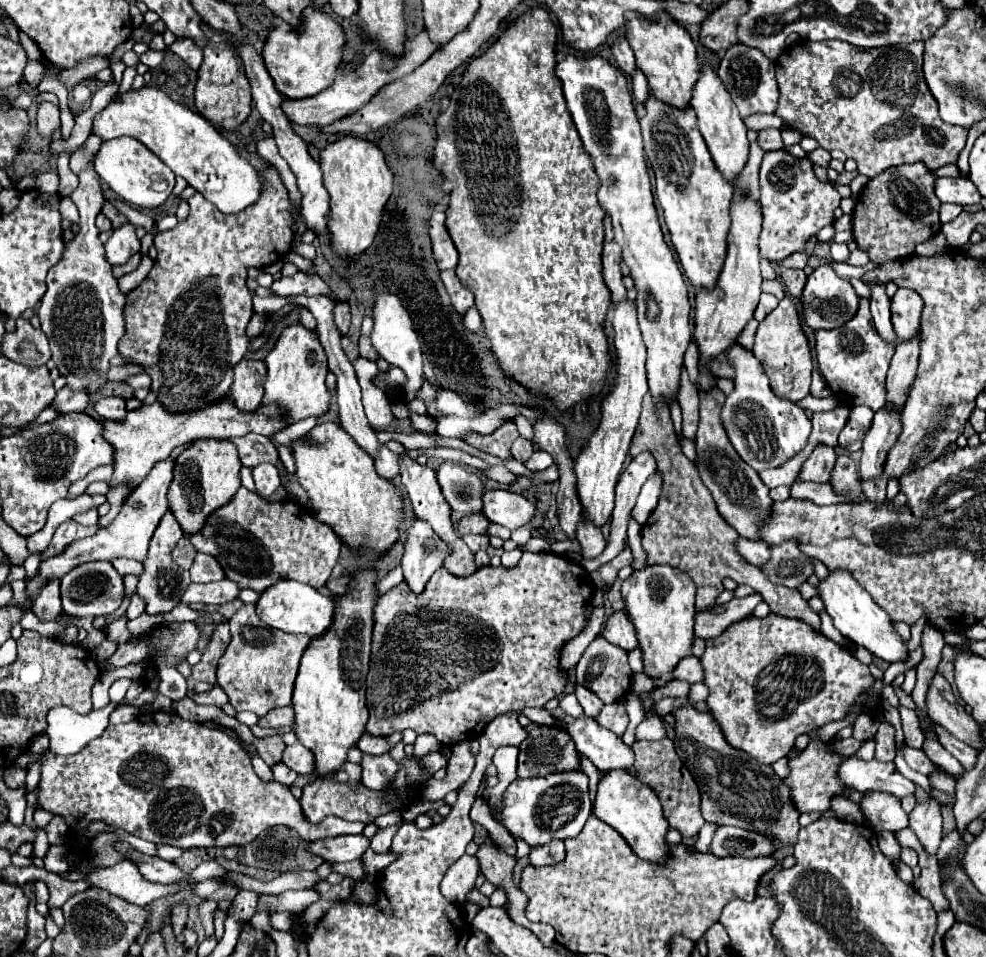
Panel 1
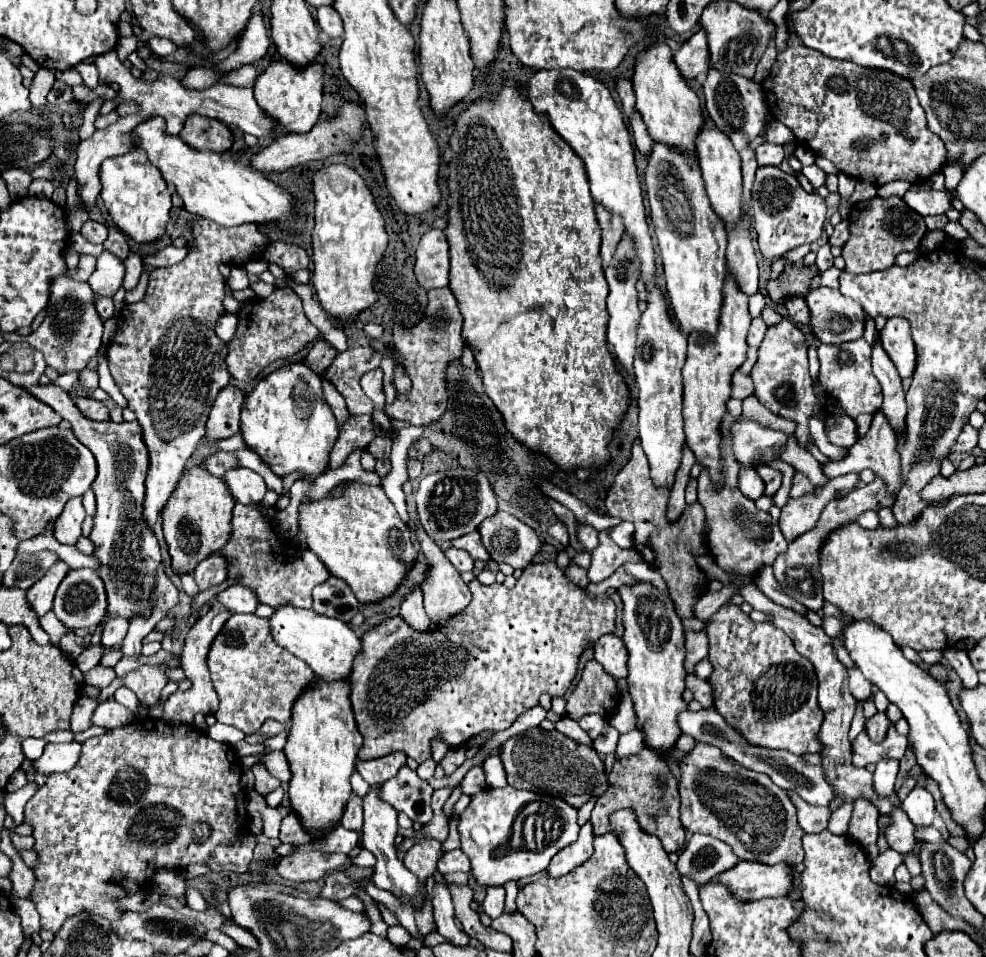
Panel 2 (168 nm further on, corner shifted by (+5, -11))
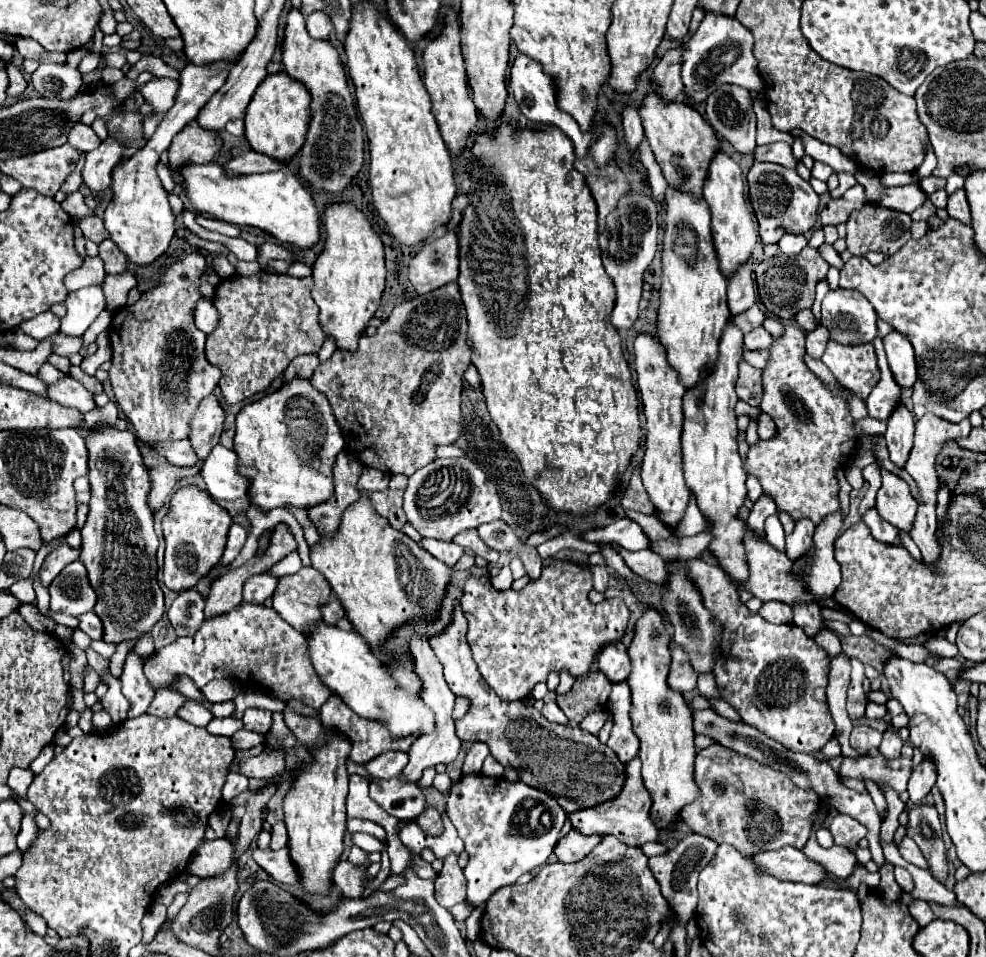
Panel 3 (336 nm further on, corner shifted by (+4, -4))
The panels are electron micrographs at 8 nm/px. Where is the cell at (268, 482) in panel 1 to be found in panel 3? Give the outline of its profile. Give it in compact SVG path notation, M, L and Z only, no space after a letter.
M216 445L204 459L200 471L208 493L214 499L238 499L248 495L248 479L236 473L236 453L222 445Z

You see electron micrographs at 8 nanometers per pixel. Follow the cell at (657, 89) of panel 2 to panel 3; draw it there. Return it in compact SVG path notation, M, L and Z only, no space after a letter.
M652 91L646 97L644 107L640 109L642 125L650 149L660 165L670 187L680 189L682 193L694 193L696 199L702 197L702 185L708 175L708 167L714 155L720 151L720 141L714 129L704 121L704 117L684 103L662 103L658 95Z

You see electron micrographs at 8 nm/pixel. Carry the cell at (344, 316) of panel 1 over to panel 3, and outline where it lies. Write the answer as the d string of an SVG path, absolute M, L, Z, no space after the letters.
M300 355L284 371L284 383L290 383L290 379L296 379L296 377L308 379L316 367L318 367L318 355Z

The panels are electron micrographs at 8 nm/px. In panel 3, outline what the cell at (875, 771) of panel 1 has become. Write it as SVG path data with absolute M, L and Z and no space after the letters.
M884 731L882 735L882 743L880 743L880 753L888 759L894 759L900 755L900 749L902 749L902 739L898 737L898 733L894 731Z

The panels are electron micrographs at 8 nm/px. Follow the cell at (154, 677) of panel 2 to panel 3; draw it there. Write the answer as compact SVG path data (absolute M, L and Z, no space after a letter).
M246 601L228 613L206 619L192 637L172 641L146 661L144 671L154 689L168 685L174 675L188 675L196 687L202 689L212 679L230 679L242 675L240 671L248 671L248 675L254 675L256 685L262 685L262 691L284 701L298 699L316 711L332 695L326 685L320 683L310 663L306 637L294 631L272 607Z

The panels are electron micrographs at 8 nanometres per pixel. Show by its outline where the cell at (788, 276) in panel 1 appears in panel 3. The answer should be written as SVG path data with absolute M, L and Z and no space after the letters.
M804 309L804 311L800 311L796 317L796 323L808 333L808 331L814 331L816 327L818 327L818 321L816 321L816 317L812 315L812 311L810 309Z

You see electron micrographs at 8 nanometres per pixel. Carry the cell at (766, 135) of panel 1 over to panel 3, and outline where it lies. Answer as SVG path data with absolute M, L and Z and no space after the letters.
M770 143L770 145L762 145L756 147L754 151L756 161L768 161L768 163L778 163L782 167L794 169L798 165L798 159L792 155L792 149L788 143Z

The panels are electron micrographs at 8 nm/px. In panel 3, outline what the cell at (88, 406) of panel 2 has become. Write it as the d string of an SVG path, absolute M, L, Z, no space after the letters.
M72 377L60 379L52 385L48 385L48 397L66 405L66 407L76 407L82 413L88 413L90 409L96 407L94 395L84 389L84 385Z

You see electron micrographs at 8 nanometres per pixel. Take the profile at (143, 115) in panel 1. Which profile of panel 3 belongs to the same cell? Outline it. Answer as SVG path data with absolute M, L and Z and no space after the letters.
M216 163L190 165L182 171L186 181L186 191L190 203L208 211L220 221L238 225L238 227L256 227L272 235L280 245L310 249L320 241L320 213L314 205L310 189L290 171L274 171L262 175L244 175L244 177L226 177L226 171Z

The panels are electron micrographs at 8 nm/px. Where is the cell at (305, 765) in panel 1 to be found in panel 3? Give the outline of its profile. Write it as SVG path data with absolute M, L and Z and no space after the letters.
M262 751L260 755L256 757L250 757L250 759L242 759L238 761L238 773L244 775L244 777L270 777L270 775L276 775L284 769L284 759L282 759L282 753L274 751L274 753L266 753Z

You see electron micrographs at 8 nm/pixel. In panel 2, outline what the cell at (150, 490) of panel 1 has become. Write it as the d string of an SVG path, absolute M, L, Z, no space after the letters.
M197 218L197 220L189 220L187 228L193 234L193 242L187 242L185 260L173 266L155 268L151 272L145 298L135 304L123 306L117 336L111 340L107 348L111 376L119 386L121 394L129 400L129 408L137 414L137 422L143 428L143 440L149 446L151 466L145 480L147 492L143 502L143 514L151 530L163 506L167 504L171 492L175 490L175 484L183 474L187 460L195 452L201 438L205 438L209 410L219 390L225 388L231 380L229 370L225 370L225 354L229 352L227 342L223 342L215 334L217 320L225 314L223 298L227 290L227 280L219 272L219 266L221 264L243 266L247 260L257 260L257 256L261 258L261 252L269 246L269 236L263 234L257 224L223 228L223 226L217 226L215 222Z

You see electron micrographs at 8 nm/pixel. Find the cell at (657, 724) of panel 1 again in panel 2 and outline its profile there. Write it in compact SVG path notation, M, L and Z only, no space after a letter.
M633 730L629 734L621 734L615 756L625 758L625 756L631 756L631 754L637 754L641 748L645 748L645 736L639 730Z

